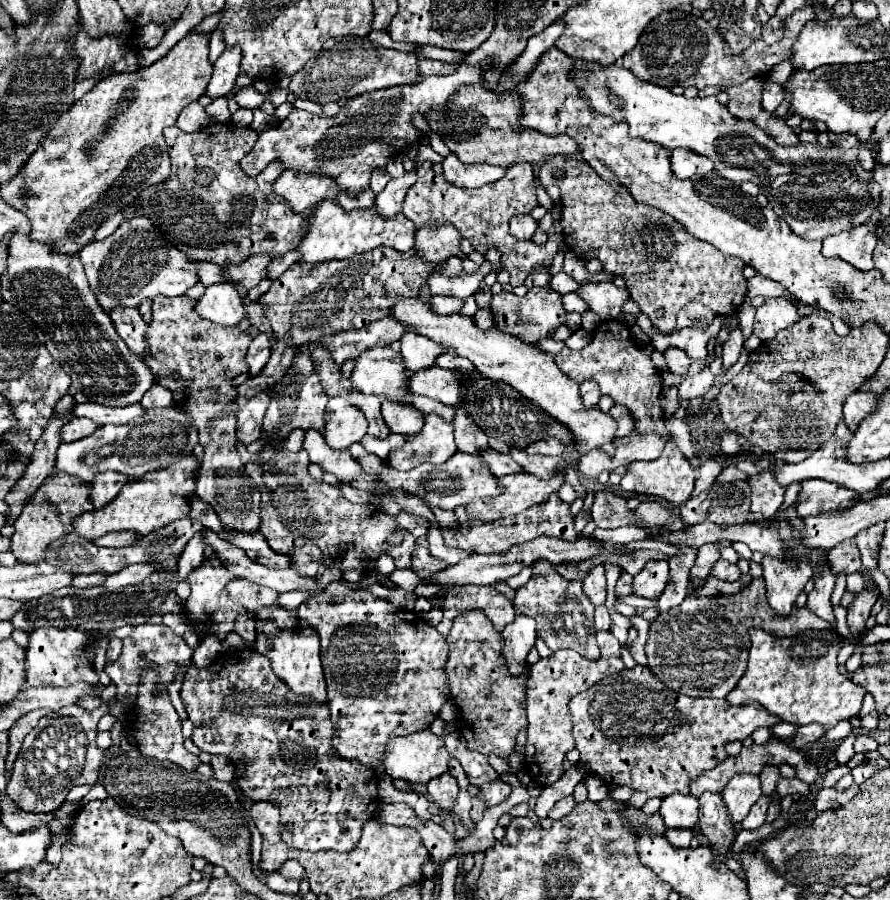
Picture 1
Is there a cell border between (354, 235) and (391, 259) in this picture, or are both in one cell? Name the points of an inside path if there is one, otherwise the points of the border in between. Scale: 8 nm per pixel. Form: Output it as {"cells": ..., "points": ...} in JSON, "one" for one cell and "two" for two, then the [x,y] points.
{"cells":"two","points":[[353,258],[357,254],[364,254],[369,250],[373,250],[373,248],[380,248],[381,246],[394,248],[399,252],[408,252],[409,250]]}

